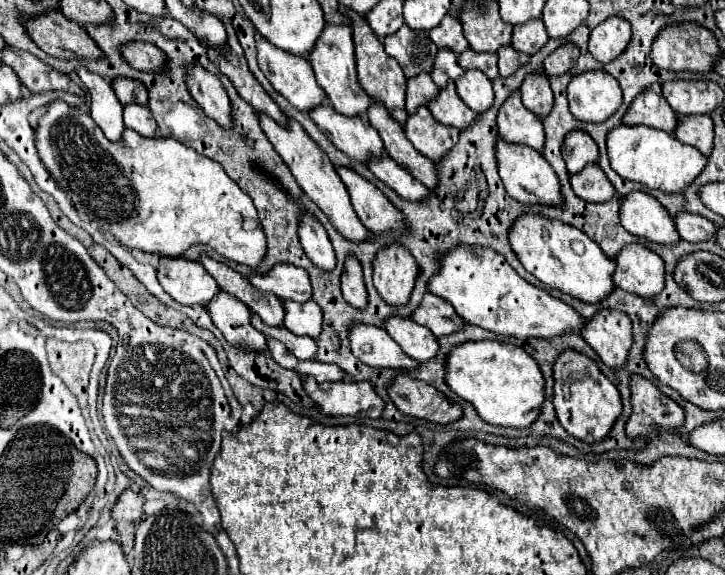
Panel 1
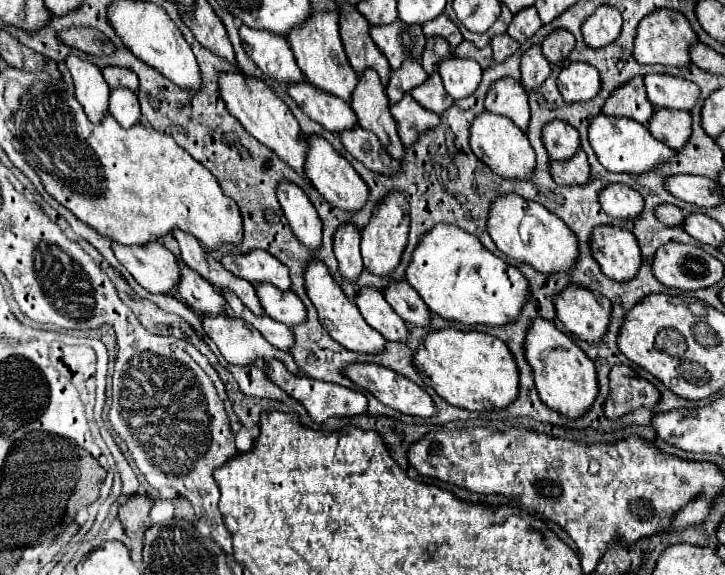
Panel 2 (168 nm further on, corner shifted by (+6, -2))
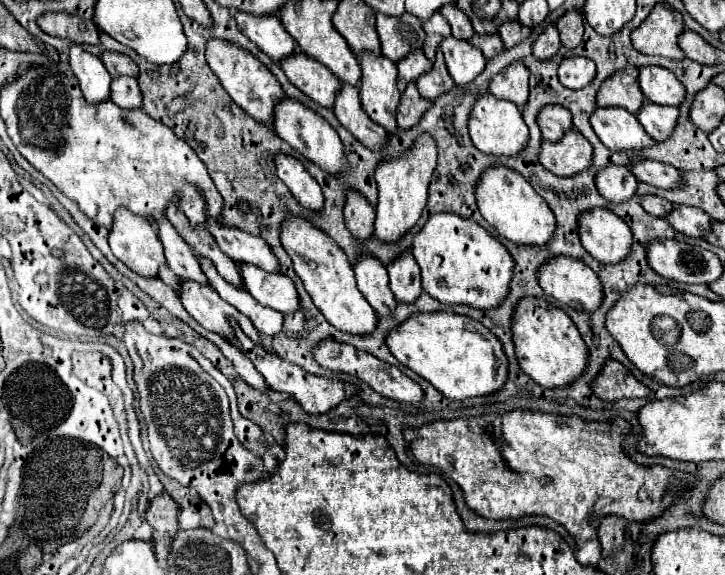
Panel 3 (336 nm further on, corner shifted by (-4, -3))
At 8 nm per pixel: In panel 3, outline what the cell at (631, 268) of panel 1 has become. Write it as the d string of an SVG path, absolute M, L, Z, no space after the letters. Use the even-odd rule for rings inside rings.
M592 209L580 215L580 241L600 263L620 263L632 249L632 229L606 209Z

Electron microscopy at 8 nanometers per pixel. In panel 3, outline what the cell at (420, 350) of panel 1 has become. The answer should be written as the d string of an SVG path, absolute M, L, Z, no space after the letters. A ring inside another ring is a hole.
M362 257L354 265L358 289L364 295L364 299L374 307L374 311L380 317L388 317L396 309L396 299L388 285L388 271L380 261L374 257Z

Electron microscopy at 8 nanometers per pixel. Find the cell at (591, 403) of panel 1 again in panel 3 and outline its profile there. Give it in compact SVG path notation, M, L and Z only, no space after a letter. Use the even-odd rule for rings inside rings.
M526 297L516 307L512 333L522 371L540 383L540 387L564 389L584 375L588 367L588 347L572 319L562 309L552 307L544 299Z

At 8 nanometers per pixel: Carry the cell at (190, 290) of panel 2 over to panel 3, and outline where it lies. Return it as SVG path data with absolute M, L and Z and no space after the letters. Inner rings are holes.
M158 219L160 227L160 241L164 243L164 255L168 261L168 267L182 279L182 281L196 281L206 283L208 277L200 269L200 261L194 255L194 251L184 243L184 239L174 231L168 219Z

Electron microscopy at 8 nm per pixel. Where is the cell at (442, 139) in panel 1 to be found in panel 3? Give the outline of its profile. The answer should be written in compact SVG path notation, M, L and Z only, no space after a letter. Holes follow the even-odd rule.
M410 83L400 97L398 115L396 115L398 117L398 127L406 131L406 129L414 127L416 123L420 123L424 111L428 111L430 105L432 105L432 101L420 97L420 93L416 89L416 83Z

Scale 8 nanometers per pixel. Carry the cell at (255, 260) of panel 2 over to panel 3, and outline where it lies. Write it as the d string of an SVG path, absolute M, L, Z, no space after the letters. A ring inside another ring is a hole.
M208 219L208 227L220 251L226 253L230 259L234 259L238 265L252 263L262 271L280 271L280 263L272 255L272 249L268 247L268 243L264 243L264 239L226 227L214 219Z

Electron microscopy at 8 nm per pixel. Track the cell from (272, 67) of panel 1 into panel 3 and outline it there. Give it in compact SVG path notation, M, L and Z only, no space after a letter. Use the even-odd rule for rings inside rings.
M244 11L234 13L238 29L264 51L272 61L284 61L296 51L296 41L284 31L278 15L248 15Z

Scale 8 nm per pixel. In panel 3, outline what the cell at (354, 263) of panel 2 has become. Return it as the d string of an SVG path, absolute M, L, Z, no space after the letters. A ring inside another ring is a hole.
M352 191L348 193L346 207L344 207L344 221L346 221L346 227L354 239L366 241L372 237L374 215L376 215L374 209L362 195L352 193Z

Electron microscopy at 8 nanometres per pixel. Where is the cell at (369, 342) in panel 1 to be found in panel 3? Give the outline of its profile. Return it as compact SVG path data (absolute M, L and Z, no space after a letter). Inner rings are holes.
M290 217L288 223L284 223L280 239L284 249L292 257L296 275L302 279L306 291L310 293L314 305L322 311L326 321L334 325L338 331L350 335L372 335L372 331L376 331L378 325L378 315L358 291L354 269L348 263L344 251L336 243L332 243L332 239L326 233L298 217Z

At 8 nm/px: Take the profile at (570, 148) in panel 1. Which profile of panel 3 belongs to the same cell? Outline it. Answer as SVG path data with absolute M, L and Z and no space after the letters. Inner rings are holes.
M560 105L544 107L538 115L538 125L540 125L542 137L546 141L554 141L554 143L560 141L568 129L574 129L570 111L560 107Z

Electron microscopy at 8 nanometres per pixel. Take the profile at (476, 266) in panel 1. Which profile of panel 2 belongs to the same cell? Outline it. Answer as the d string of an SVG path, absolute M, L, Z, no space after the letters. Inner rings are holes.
M436 224L420 236L406 268L406 280L432 312L468 326L514 322L530 294L526 278L516 266L494 256L480 244L478 236L454 224Z

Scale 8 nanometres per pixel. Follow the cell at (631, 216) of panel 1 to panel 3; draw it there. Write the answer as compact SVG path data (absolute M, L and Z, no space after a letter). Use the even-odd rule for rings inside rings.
M610 165L596 175L596 187L608 203L624 203L636 195L638 181L626 167Z

